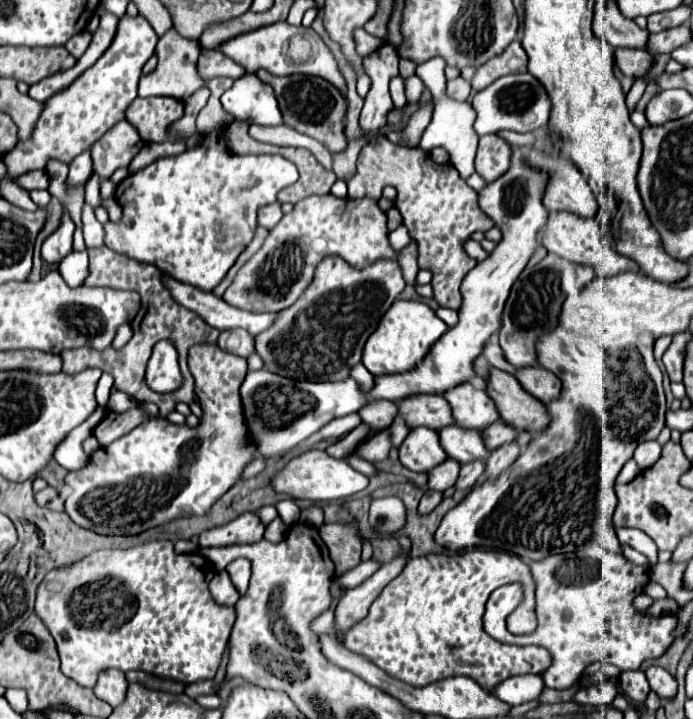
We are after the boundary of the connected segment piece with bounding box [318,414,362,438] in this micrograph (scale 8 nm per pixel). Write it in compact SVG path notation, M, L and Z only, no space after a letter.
M352 414L352 416L342 416L340 420L332 420L328 422L324 428L320 428L320 438L340 438L344 434L348 434L350 430L354 430L360 424L360 416Z

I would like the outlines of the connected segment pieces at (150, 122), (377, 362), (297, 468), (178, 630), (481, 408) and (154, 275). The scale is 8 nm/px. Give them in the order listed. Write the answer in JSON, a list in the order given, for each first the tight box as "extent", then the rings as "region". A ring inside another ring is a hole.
[{"extent":[126,98,184,142],"region":[[[136,98],[126,108],[126,120],[136,126],[144,142],[168,138],[168,126],[184,114],[184,104],[176,98]]]},{"extent":[362,300,448,374],"region":[[[396,300],[396,304],[382,316],[376,332],[368,338],[362,364],[370,374],[404,374],[414,370],[430,352],[434,342],[448,330],[448,326],[424,302]]]},{"extent":[272,450,368,502],"region":[[[308,450],[298,458],[292,458],[284,470],[280,470],[272,486],[278,492],[284,492],[292,498],[302,498],[302,500],[312,500],[312,502],[332,502],[332,500],[344,500],[348,496],[354,496],[368,488],[368,476],[362,472],[354,470],[344,458],[332,458],[322,450]]]},{"extent":[36,540,236,688],"region":[[[158,540],[158,542],[148,542],[142,546],[134,546],[128,550],[98,550],[92,552],[90,556],[86,556],[84,560],[80,560],[80,564],[72,564],[68,568],[58,568],[52,570],[40,584],[38,588],[38,598],[36,598],[36,614],[40,616],[40,620],[44,622],[44,626],[50,630],[50,634],[54,636],[56,644],[58,644],[58,654],[60,654],[60,662],[62,662],[62,672],[72,678],[74,682],[78,682],[80,686],[86,688],[94,688],[98,674],[110,668],[128,672],[128,670],[142,670],[160,678],[168,678],[168,680],[178,680],[182,684],[192,684],[198,680],[206,680],[206,678],[214,678],[222,656],[228,648],[228,638],[236,620],[236,610],[234,606],[220,606],[214,602],[212,594],[210,594],[210,580],[214,578],[214,568],[212,564],[200,556],[200,554],[176,554],[174,552],[174,544],[170,540]]]},{"extent":[444,382,500,432],"region":[[[468,382],[452,388],[450,392],[444,394],[444,398],[450,402],[454,420],[460,428],[482,432],[484,428],[500,420],[494,400],[484,390],[472,388],[472,384]],[[448,394],[450,394],[450,400],[448,400]]]},{"extent":[62,246,220,446],"region":[[[102,246],[96,250],[88,250],[90,254],[90,274],[84,280],[84,286],[102,286],[102,288],[114,288],[114,290],[134,290],[140,294],[142,298],[142,314],[138,314],[132,322],[132,330],[134,336],[132,340],[122,348],[122,350],[114,350],[108,348],[108,352],[96,352],[94,348],[78,348],[72,352],[62,352],[62,360],[64,360],[64,372],[66,374],[78,374],[86,368],[100,368],[102,372],[108,372],[114,378],[114,386],[126,394],[132,394],[134,400],[138,402],[136,408],[124,412],[124,414],[108,414],[96,428],[94,428],[94,436],[98,438],[100,446],[108,446],[114,440],[118,440],[120,436],[124,436],[126,432],[130,432],[132,428],[136,428],[138,424],[142,424],[144,420],[148,420],[148,412],[144,412],[142,404],[146,402],[156,402],[160,412],[160,418],[166,418],[178,402],[186,402],[192,404],[196,402],[196,394],[194,394],[194,378],[184,374],[184,378],[188,378],[184,382],[184,388],[180,388],[180,392],[172,392],[172,394],[158,394],[152,392],[146,382],[144,382],[144,370],[146,370],[146,362],[152,354],[152,348],[158,340],[162,338],[172,338],[176,342],[178,348],[184,348],[184,352],[188,352],[188,348],[192,348],[192,344],[216,344],[220,330],[212,328],[210,324],[206,324],[204,320],[200,320],[200,316],[184,306],[180,306],[170,290],[166,288],[166,284],[162,282],[164,272],[152,264],[144,264],[138,260],[132,260],[124,254],[116,254],[110,248]]]}]

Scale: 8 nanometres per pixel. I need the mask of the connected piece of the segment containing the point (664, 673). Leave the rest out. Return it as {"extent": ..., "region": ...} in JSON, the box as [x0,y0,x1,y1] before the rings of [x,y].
{"extent":[646,666,676,700],"region":[[[648,666],[646,668],[646,678],[650,682],[650,688],[660,698],[668,700],[668,698],[676,696],[676,680],[674,680],[674,676],[668,670],[664,670],[660,666]]]}

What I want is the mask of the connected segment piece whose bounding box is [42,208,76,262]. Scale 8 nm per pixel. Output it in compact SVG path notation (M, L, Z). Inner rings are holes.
M64 208L64 214L62 214L58 230L52 232L42 244L42 258L46 262L60 262L66 254L72 252L74 228L76 228L76 224L74 224L70 212Z

